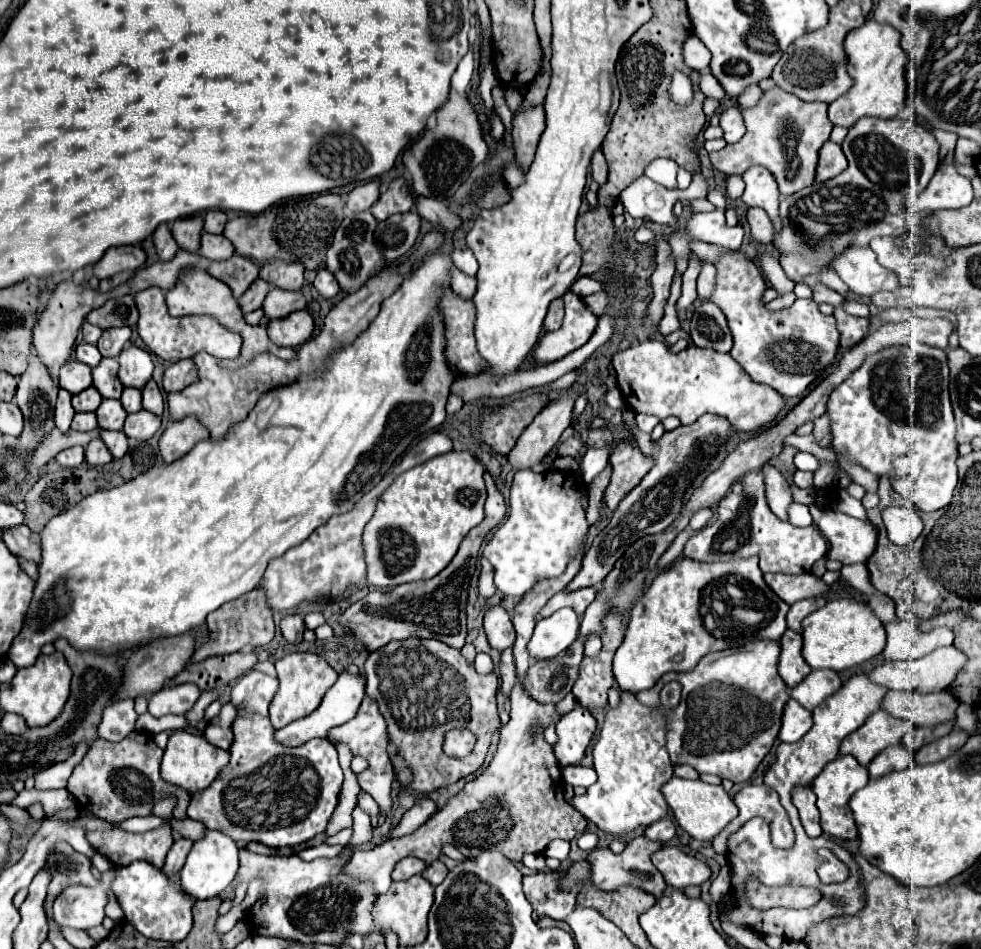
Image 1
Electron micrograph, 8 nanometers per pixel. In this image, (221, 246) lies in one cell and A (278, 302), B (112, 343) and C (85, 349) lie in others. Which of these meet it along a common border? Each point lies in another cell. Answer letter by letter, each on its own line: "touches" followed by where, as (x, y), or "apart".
A: apart
B: apart
C: apart

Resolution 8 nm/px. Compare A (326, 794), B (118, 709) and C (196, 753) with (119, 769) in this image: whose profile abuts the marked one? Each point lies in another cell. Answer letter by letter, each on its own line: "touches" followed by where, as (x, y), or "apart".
A: touches (188, 806)
B: touches (115, 741)
C: touches (168, 780)

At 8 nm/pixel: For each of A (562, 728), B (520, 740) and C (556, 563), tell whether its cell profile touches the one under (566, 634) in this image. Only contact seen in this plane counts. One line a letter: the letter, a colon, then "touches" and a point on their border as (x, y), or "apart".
A: apart
B: touches (529, 641)
C: apart

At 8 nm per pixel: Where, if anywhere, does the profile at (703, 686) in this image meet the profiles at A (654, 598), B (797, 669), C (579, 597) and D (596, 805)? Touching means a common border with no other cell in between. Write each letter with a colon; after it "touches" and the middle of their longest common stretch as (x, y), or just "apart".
A: touches (686, 670)
B: touches (778, 664)
C: apart
D: touches (666, 746)

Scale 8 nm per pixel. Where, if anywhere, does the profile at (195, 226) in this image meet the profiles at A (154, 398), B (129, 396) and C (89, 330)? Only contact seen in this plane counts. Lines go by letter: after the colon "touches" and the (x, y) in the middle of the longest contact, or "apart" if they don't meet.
A: apart
B: apart
C: apart

